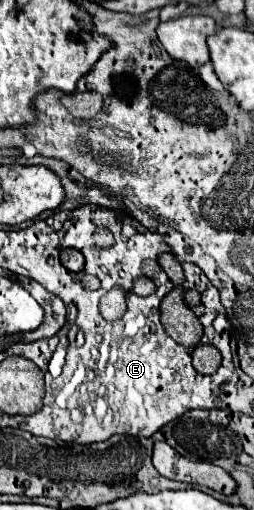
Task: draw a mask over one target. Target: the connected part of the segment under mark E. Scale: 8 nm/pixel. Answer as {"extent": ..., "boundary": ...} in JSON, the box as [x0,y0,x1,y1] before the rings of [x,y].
{"extent":[23,324,198,445],"boundary":[[[146,324],[140,332],[136,332],[136,336],[120,340],[120,343],[116,340],[111,343],[110,339],[108,348],[99,347],[103,337],[95,330],[83,330],[83,332],[85,343],[82,347],[68,347],[62,374],[52,380],[52,376],[44,371],[46,392],[43,407],[40,412],[26,416],[23,421],[23,430],[36,437],[64,440],[67,444],[79,445],[104,442],[114,434],[150,438],[162,426],[176,420],[184,412],[198,408],[198,372],[192,366],[194,348],[176,344],[164,332],[162,325]]]}

